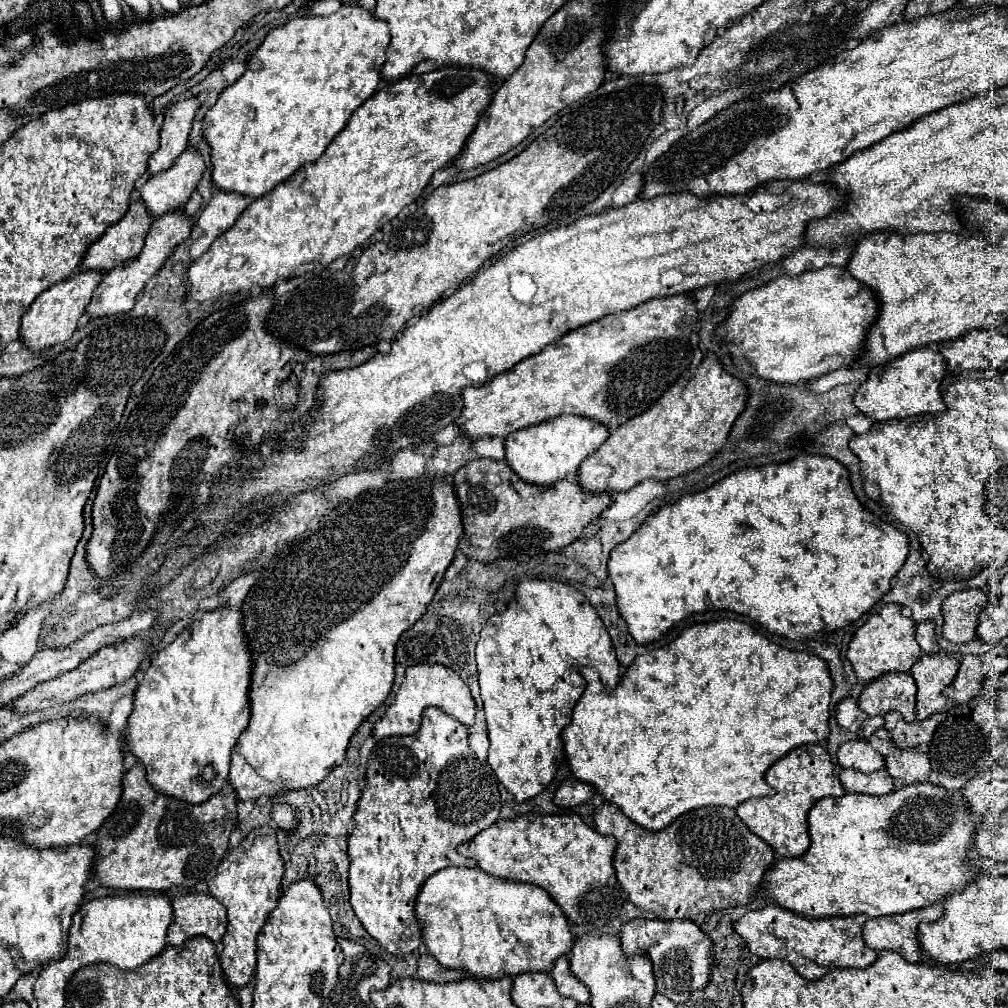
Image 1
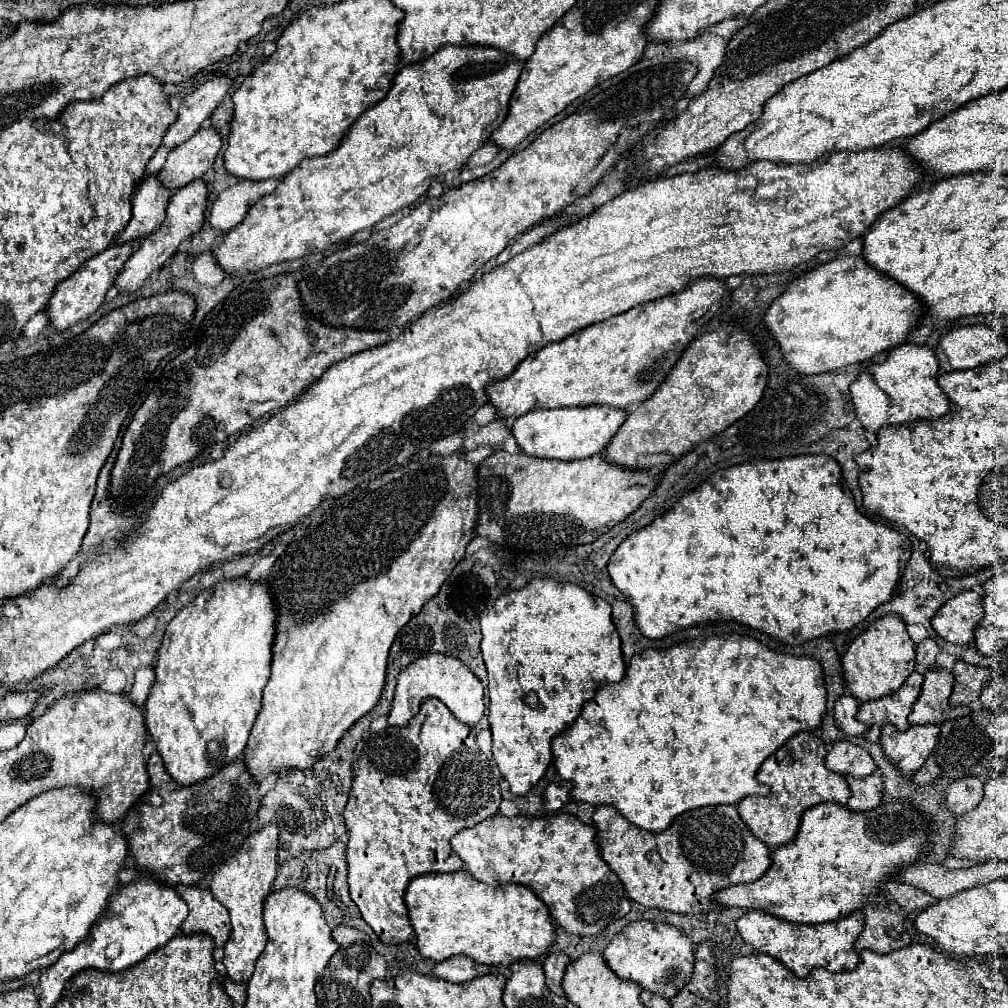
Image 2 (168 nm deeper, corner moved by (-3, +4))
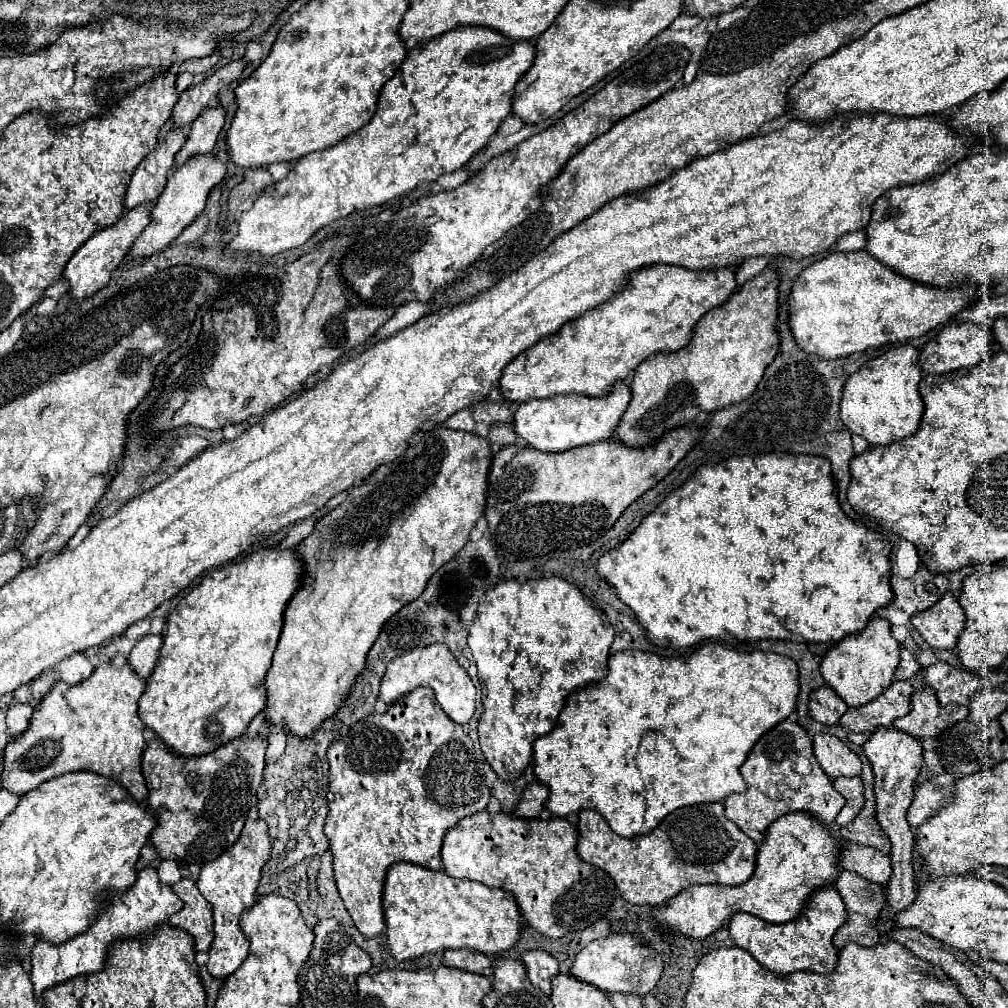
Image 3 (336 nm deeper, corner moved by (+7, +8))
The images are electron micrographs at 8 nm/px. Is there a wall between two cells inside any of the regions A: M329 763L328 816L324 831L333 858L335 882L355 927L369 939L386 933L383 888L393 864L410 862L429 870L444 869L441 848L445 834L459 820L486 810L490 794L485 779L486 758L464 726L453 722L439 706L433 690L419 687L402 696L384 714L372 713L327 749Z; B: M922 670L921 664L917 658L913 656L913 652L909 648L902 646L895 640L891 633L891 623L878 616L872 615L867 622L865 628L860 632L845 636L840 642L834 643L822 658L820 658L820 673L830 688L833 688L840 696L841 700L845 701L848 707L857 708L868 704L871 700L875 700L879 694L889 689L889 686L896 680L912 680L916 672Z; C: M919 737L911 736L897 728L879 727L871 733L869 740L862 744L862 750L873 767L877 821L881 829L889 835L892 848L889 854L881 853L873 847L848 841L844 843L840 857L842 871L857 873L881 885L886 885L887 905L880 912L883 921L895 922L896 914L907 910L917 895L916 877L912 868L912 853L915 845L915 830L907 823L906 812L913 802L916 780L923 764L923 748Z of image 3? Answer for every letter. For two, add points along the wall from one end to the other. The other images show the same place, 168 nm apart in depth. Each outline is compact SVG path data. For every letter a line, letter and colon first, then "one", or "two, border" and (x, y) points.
A: one
B: two, border (901, 646), (899, 661), (894, 669), (895, 678)
C: two, border (890, 852), (889, 858), (892, 873), (887, 884)

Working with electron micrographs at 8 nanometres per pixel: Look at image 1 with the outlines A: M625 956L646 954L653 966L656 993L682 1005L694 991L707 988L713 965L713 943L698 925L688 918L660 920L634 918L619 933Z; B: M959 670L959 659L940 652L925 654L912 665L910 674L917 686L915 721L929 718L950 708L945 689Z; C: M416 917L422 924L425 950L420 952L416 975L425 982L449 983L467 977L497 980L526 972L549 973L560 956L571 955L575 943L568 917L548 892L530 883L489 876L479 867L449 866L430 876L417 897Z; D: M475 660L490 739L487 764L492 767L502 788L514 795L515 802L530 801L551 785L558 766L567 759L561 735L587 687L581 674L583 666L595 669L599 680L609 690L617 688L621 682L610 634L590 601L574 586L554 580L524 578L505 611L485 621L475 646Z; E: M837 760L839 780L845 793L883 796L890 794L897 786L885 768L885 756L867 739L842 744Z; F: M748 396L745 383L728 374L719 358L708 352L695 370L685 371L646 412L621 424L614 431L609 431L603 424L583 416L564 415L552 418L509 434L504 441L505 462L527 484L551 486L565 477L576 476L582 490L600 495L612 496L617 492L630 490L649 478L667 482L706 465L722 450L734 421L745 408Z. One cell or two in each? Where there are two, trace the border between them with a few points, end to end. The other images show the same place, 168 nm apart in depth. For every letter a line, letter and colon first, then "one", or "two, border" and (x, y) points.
A: one
B: one
C: two, border (425, 951), (445, 968), (461, 970), (467, 976)
D: one
E: two, border (884, 767), (879, 767), (871, 772), (857, 771), (852, 768), (840, 769)
F: two, border (609, 431), (607, 438), (579, 464), (576, 475)

